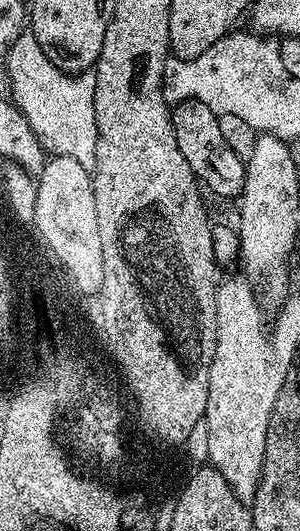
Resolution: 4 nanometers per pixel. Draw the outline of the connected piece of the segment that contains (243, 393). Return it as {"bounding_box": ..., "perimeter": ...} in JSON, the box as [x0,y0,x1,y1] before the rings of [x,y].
{"bounding_box":[207,279,283,501],"perimeter":[[[223,279],[216,294],[216,350],[208,374],[207,461],[209,467],[224,474],[224,482],[242,500],[253,501],[264,466],[264,446],[272,406],[280,394],[283,365],[278,365],[274,344],[265,332],[263,305],[251,281]]]}

